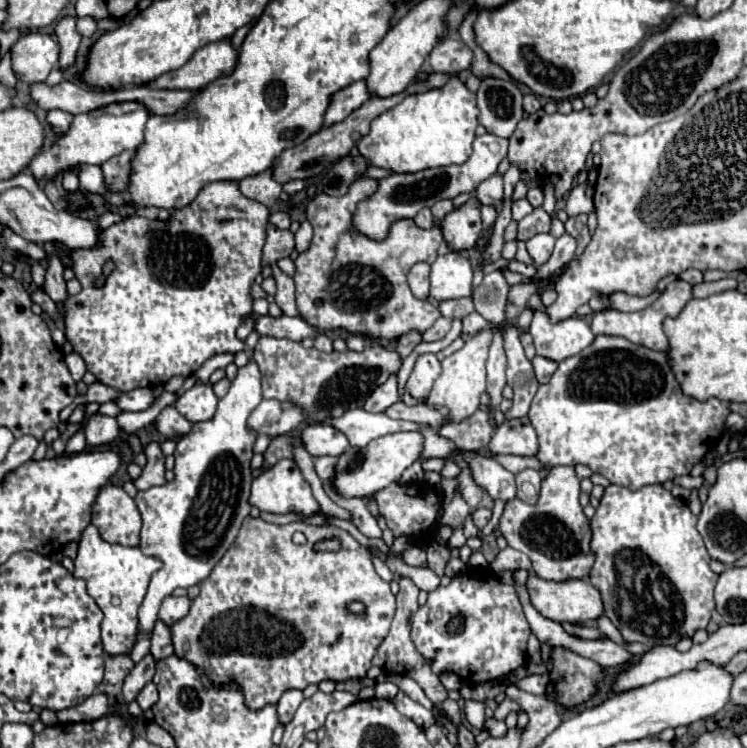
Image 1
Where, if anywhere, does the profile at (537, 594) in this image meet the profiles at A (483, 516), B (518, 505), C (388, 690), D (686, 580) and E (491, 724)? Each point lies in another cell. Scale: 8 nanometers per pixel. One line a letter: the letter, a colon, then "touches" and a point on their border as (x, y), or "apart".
A: apart
B: touches (556, 581)
C: apart
D: touches (599, 592)
E: apart

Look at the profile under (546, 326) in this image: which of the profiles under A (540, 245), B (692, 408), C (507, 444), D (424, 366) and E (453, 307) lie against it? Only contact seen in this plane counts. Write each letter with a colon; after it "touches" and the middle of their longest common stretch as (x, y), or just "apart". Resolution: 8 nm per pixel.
A: apart
B: touches (578, 352)
C: apart
D: apart
E: apart

